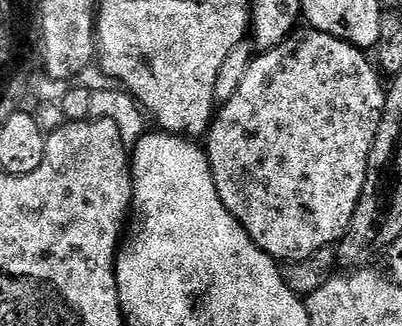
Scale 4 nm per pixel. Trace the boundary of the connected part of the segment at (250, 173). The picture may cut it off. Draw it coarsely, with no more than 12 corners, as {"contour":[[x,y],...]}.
{"contour":[[311,28],[206,135],[222,204],[284,264],[348,233],[386,93]]}

